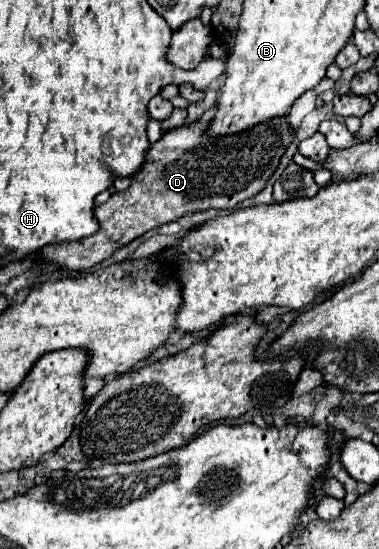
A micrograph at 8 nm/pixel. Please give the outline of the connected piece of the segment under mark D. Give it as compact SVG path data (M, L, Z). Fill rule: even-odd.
M285 115L259 123L251 131L243 131L243 135L229 135L223 139L207 139L203 131L203 123L191 123L163 133L161 139L147 149L145 163L131 177L129 189L113 193L107 203L95 207L93 213L99 221L99 231L79 243L44 247L39 251L39 261L55 263L71 271L85 271L111 257L115 249L131 243L139 235L187 213L233 209L239 201L253 197L265 187L265 181L277 169L281 155L295 135L295 129L287 125ZM81 252L83 254L78 254L76 260L77 253Z

